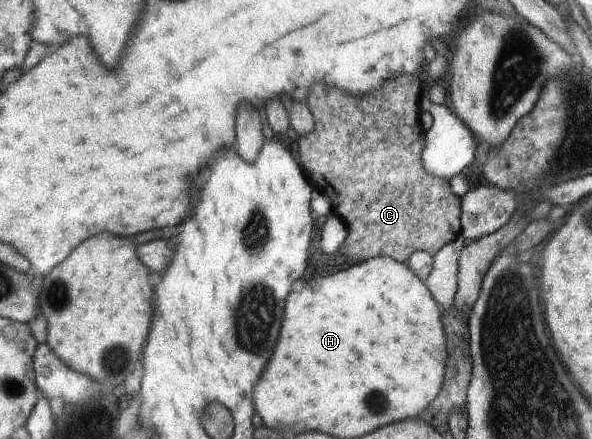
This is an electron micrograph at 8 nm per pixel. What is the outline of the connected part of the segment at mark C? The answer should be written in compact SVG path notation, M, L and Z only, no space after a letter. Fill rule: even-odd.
M405 74L389 80L379 91L361 97L361 101L359 97L329 85L315 85L309 93L309 107L316 128L313 133L300 138L299 161L302 161L309 181L333 198L332 209L349 230L339 252L351 261L364 262L387 256L406 264L415 251L425 250L434 256L461 234L462 196L453 195L449 180L431 175L422 162L426 145L421 105L424 91L419 77Z

